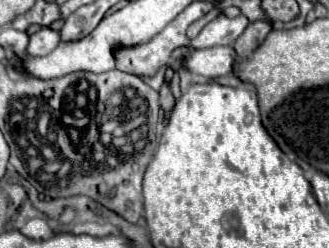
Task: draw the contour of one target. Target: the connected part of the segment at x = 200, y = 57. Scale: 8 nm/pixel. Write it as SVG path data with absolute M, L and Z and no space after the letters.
M209 47L209 49L189 49L185 53L185 69L191 73L215 79L231 73L235 51L231 47Z

